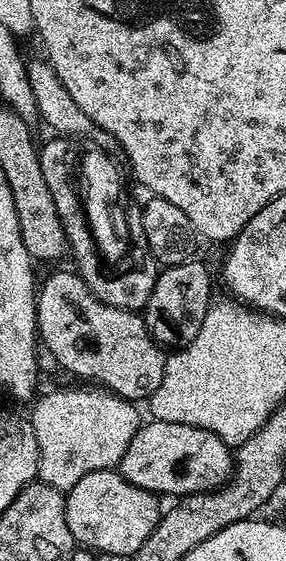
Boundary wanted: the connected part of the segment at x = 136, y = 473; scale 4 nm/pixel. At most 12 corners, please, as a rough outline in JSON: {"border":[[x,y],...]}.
{"border":[[166,421],[140,426],[127,483],[180,499],[229,480],[230,446]]}

